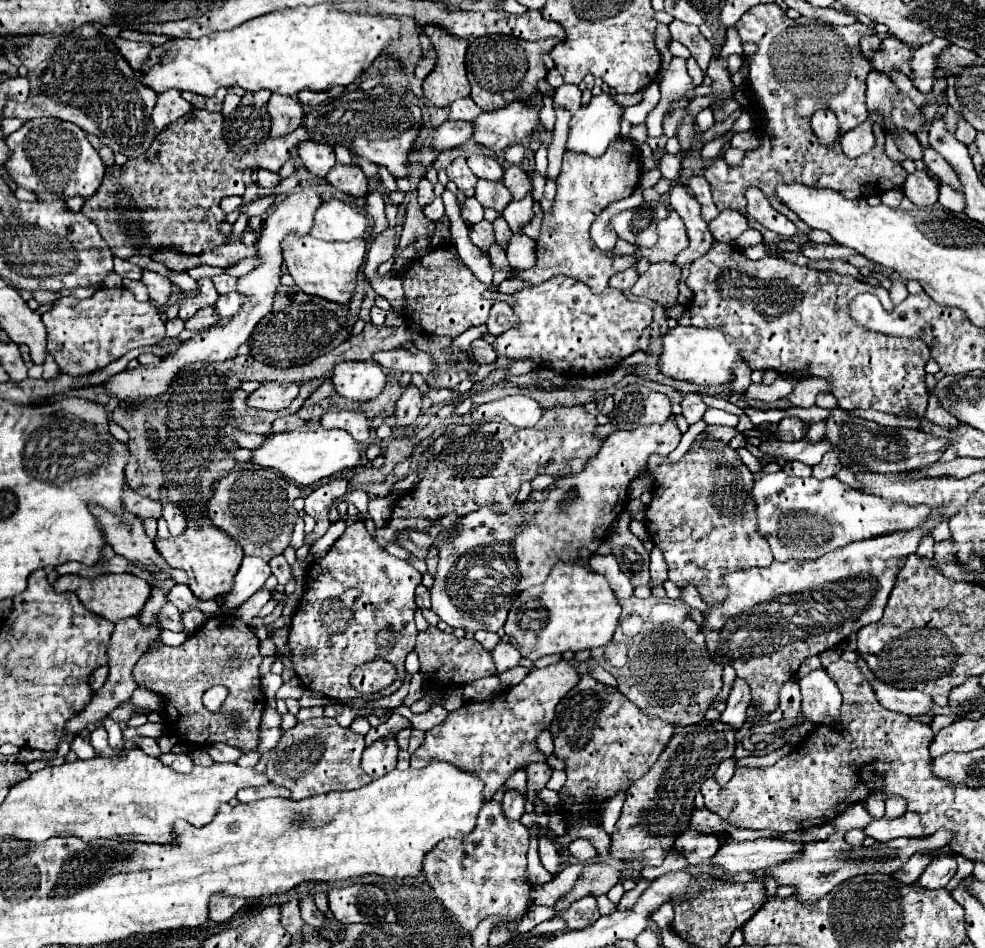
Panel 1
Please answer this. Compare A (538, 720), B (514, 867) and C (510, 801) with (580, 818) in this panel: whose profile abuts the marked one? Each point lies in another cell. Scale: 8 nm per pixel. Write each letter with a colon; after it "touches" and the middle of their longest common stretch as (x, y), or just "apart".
A: touches (560, 700)
B: apart
C: apart

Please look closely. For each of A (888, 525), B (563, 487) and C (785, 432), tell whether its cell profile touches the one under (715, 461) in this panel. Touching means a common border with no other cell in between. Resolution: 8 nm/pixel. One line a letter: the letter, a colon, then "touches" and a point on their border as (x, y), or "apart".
A: touches (756, 521)
B: touches (652, 457)
C: apart

